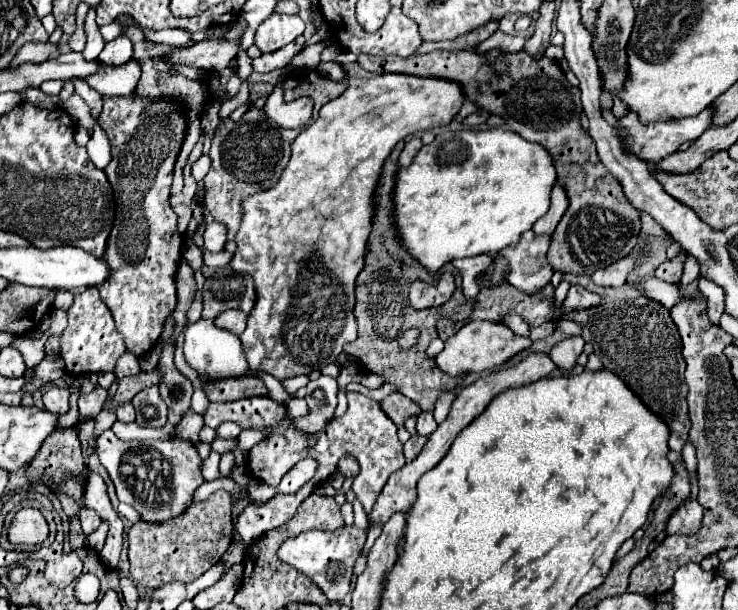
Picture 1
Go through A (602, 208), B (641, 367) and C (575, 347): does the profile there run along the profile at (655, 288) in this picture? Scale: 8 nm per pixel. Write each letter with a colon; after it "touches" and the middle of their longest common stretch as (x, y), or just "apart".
A: apart
B: touches (653, 299)
C: apart

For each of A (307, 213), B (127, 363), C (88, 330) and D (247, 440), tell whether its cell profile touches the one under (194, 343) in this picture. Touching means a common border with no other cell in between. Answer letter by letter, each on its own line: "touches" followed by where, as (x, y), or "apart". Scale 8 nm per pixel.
A: touches (244, 354)
B: apart
C: apart
D: apart

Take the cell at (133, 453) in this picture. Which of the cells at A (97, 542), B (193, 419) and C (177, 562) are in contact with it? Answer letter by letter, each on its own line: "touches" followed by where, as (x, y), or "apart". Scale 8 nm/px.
A: apart
B: touches (186, 440)
C: touches (166, 519)

